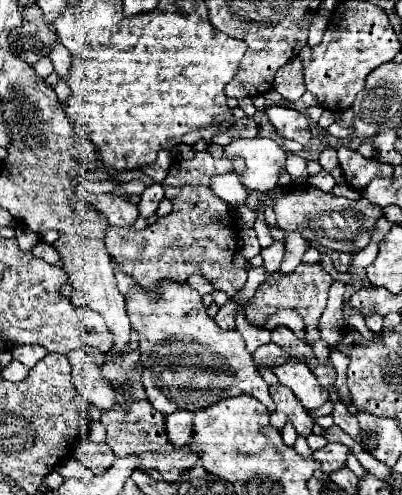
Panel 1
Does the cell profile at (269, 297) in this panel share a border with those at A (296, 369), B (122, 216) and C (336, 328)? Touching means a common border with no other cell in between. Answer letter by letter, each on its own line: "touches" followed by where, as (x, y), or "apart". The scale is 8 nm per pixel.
A: apart
B: apart
C: touches (322, 312)

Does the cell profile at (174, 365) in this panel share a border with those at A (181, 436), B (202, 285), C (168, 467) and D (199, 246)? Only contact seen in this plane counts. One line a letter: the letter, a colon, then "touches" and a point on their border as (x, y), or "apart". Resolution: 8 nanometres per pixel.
A: touches (180, 409)
B: touches (194, 289)
C: touches (154, 407)
D: touches (159, 283)

